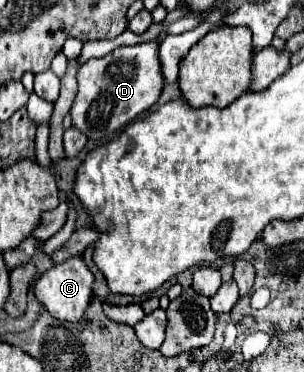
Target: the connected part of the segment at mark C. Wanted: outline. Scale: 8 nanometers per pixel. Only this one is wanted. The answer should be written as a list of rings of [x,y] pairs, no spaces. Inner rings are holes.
[[[70,257],[68,261],[48,269],[36,281],[34,293],[42,301],[42,305],[50,311],[52,317],[56,317],[60,321],[80,321],[84,317],[90,301],[92,301],[92,283],[94,283],[94,275],[88,269],[88,265],[84,263],[84,259],[82,257]]]

